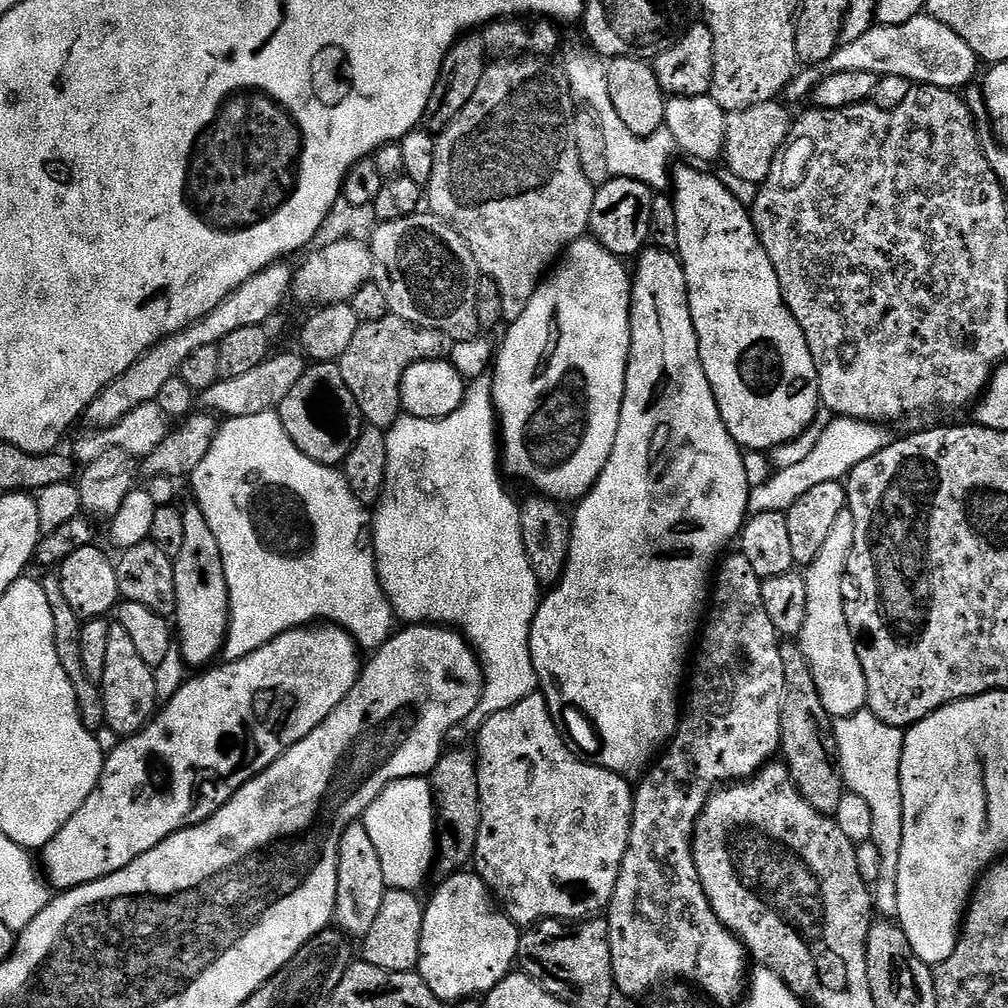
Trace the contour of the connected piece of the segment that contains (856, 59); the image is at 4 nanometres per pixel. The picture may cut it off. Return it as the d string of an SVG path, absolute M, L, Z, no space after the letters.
M927 14L915 16L900 24L873 26L855 42L840 44L835 54L822 65L825 73L870 71L877 77L904 77L914 84L934 85L953 90L971 85L978 67L980 61L970 50L970 46L944 23Z

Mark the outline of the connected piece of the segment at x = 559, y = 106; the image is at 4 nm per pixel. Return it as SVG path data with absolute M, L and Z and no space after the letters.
M514 56L489 63L482 74L482 80L478 82L478 88L474 90L466 106L462 106L462 110L453 118L450 126L435 137L434 166L430 170L430 178L426 185L426 204L427 207L428 204L432 207L429 208L431 215L448 223L466 242L477 269L492 279L492 284L500 295L500 308L504 311L505 321L508 322L522 318L522 310L530 306L530 298L540 287L557 257L588 232L590 209L594 206L594 194L597 190L597 185L590 183L586 174L582 174L582 162L578 162L578 146L572 137L572 121L567 108L568 100L570 101L569 86L565 83L563 71L557 66L555 68L552 62L543 56Z

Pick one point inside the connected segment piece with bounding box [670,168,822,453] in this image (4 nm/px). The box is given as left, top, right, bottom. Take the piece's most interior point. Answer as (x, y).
(757, 360)

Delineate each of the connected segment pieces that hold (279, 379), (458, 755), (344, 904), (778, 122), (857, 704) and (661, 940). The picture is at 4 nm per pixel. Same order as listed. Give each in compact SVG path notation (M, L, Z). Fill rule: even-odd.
M276 352L269 355L268 359L262 361L260 365L255 366L254 370L247 371L246 374L234 378L220 378L216 384L199 393L199 407L205 412L219 414L224 418L246 418L250 414L262 414L279 409L286 394L290 394L294 382L302 378L306 367L305 357L293 352L278 354Z
M471 747L445 751L430 774L430 783L438 813L438 868L455 874L473 863L482 822L475 751Z
M363 822L350 825L342 834L342 842L338 850L338 894L336 895L336 914L334 924L348 938L362 938L370 934L370 926L374 926L374 918L378 918L378 910L382 906L382 898L388 893L386 878L382 878L382 861L378 859L378 850L370 834L366 834Z
M768 100L746 110L729 112L727 117L723 163L738 177L759 186L768 179L777 156L788 141L788 131L791 130L794 119L793 113L788 113L780 102Z
M846 510L838 514L826 543L822 550L818 550L818 558L814 558L814 562L807 565L803 573L806 582L806 622L798 637L798 647L814 674L814 686L818 686L822 706L826 706L833 718L863 712L868 702L860 648L852 637L855 636L854 630L848 625L842 594L842 582L848 573L848 559L853 550L854 514Z
M743 554L735 555L725 555L714 576L710 615L702 628L704 641L701 644L699 641L694 656L696 673L690 676L692 689L686 692L680 726L659 759L644 773L639 781L640 788L638 784L632 798L630 838L612 901L606 909L610 958L616 991L621 997L644 996L663 980L684 980L680 982L687 982L697 989L700 987L705 992L701 993L713 1005L739 1005L746 988L750 953L744 947L744 941L735 936L712 909L692 853L692 835L696 833L696 823L712 793L721 786L755 776L775 757L772 755L780 752L784 701L782 637L762 604L760 576L754 574L754 566L746 562Z

